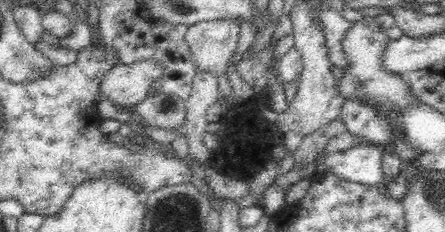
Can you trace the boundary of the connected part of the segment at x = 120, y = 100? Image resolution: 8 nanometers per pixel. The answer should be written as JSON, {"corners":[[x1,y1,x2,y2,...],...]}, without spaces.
{"corners":[[150,58,129,65,115,64,101,80,99,92,120,109,133,108,148,96,154,80,162,75,162,66]]}

